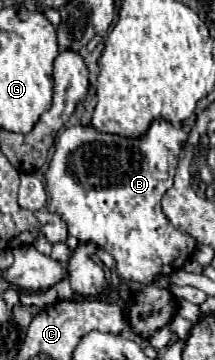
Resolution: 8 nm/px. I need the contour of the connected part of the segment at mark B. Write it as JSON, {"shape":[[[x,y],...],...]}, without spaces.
{"shape":[[[155,120],[147,134],[137,140],[129,140],[117,134],[97,132],[91,126],[69,126],[59,136],[53,158],[45,172],[45,186],[49,192],[49,210],[59,214],[69,228],[69,234],[81,242],[93,242],[99,248],[107,250],[117,260],[117,272],[121,278],[137,284],[153,284],[161,274],[171,274],[181,270],[185,260],[195,252],[197,242],[171,226],[167,216],[161,210],[163,194],[173,186],[175,168],[185,146],[189,132],[175,128],[167,120]]]}

